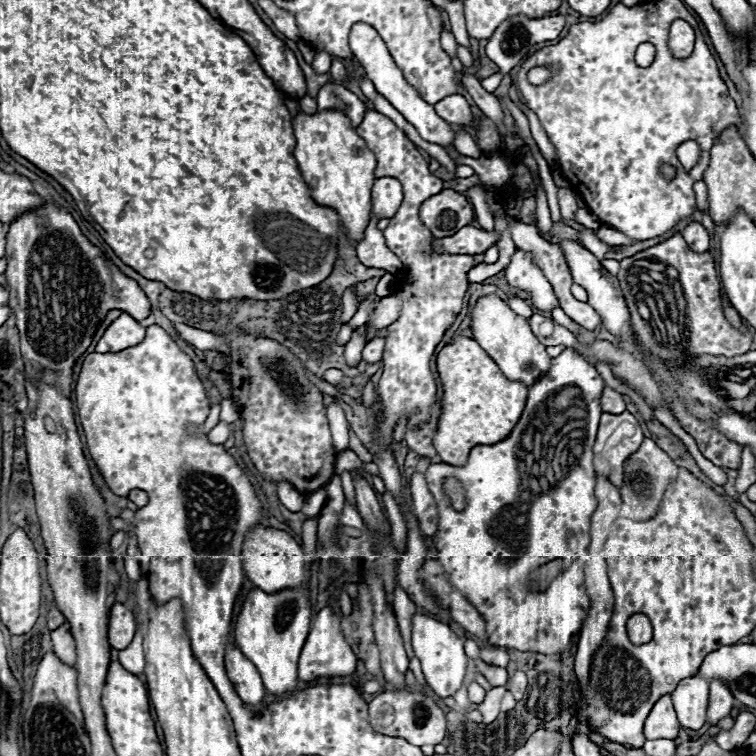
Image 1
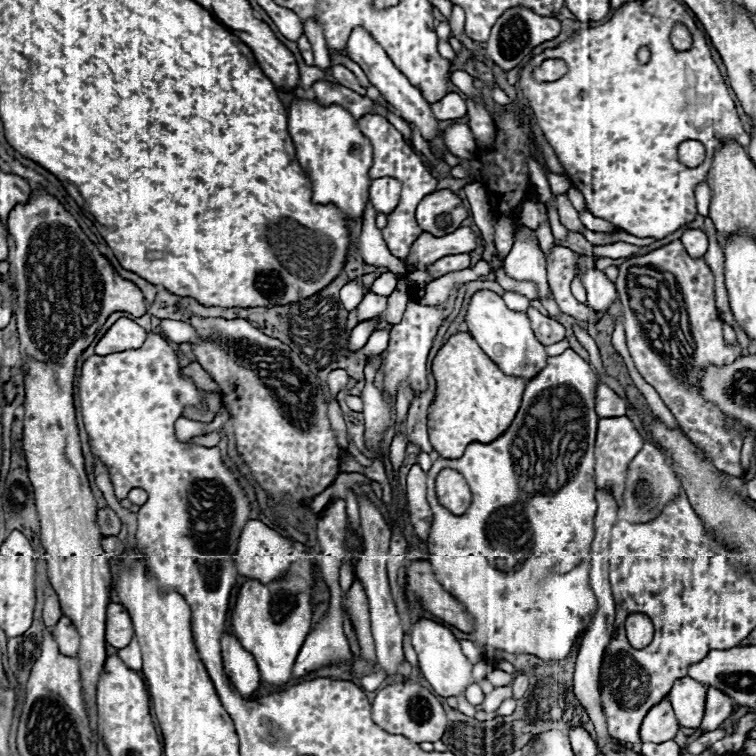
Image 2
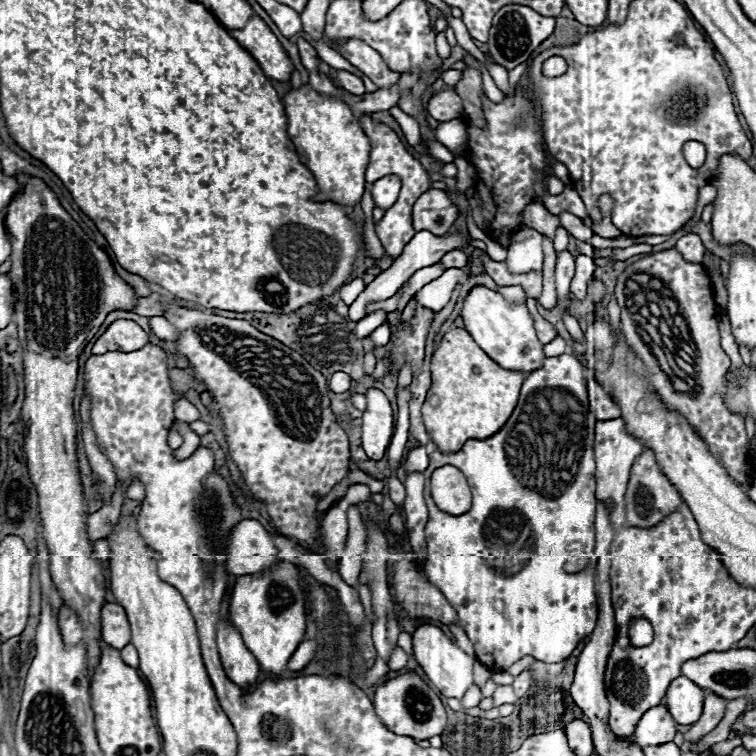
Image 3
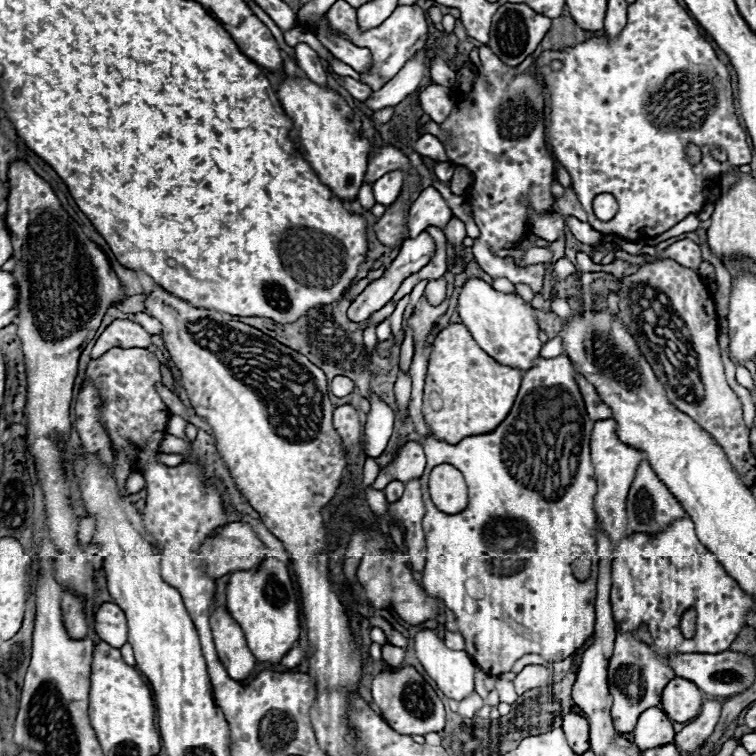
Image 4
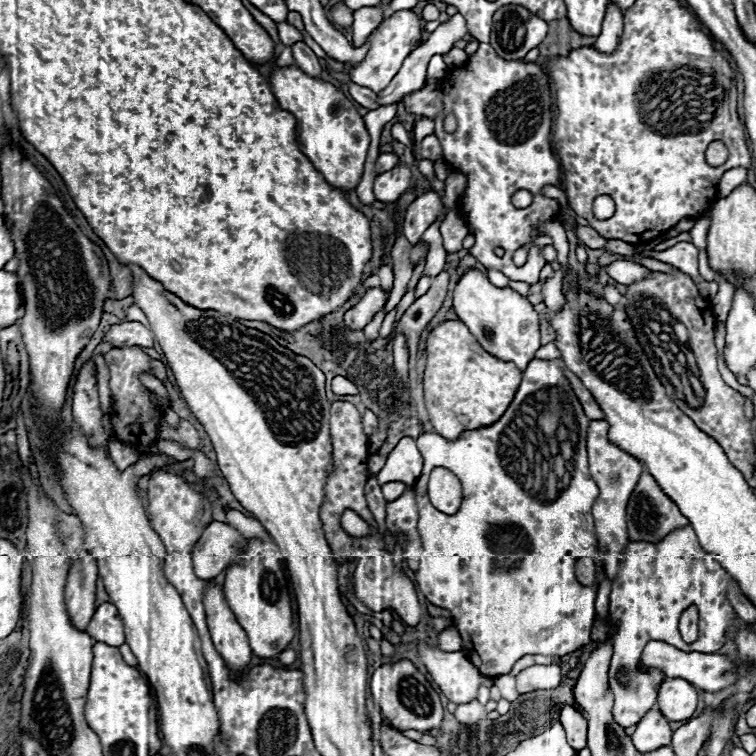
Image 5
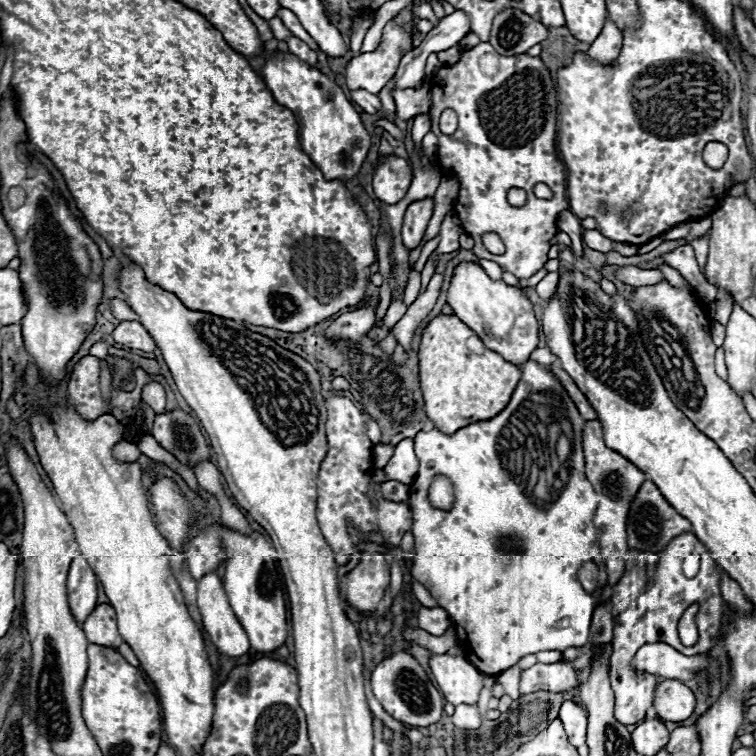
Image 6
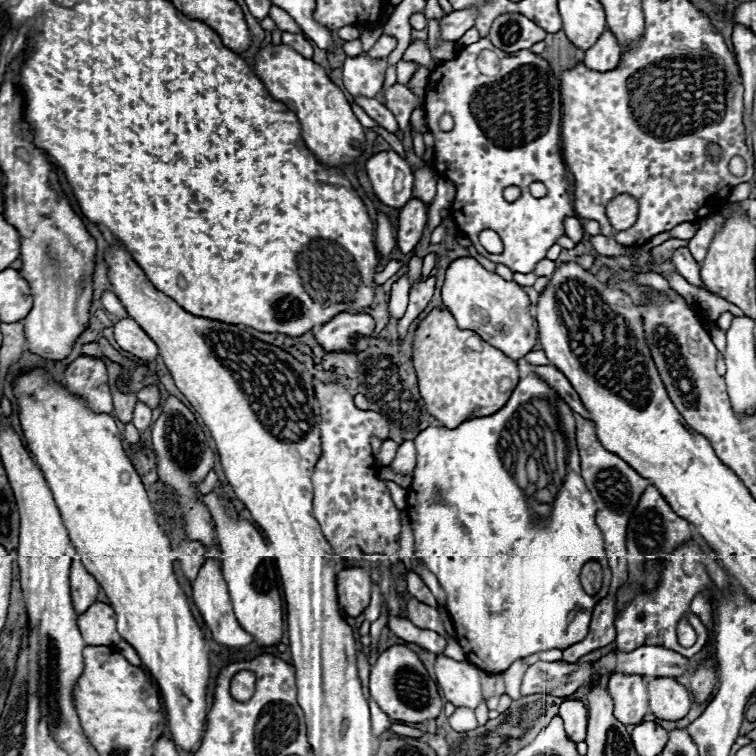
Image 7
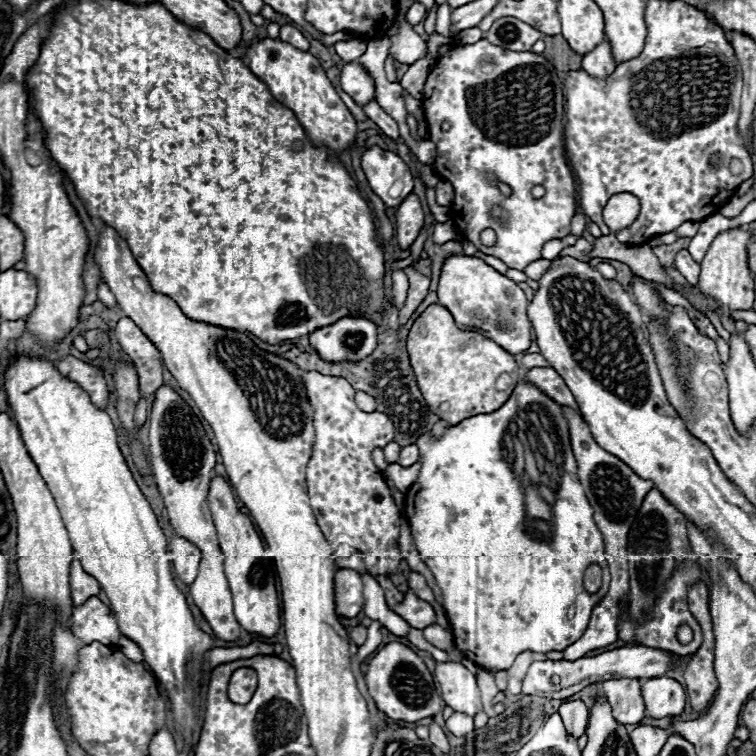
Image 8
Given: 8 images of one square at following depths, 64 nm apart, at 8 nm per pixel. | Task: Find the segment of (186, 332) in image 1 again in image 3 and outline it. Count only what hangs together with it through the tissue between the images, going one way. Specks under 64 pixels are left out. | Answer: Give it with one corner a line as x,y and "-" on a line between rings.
162,316
148,318
148,324
150,324
152,334
156,334
158,338
164,338
164,340
176,340
176,330
174,330
172,324
168,324

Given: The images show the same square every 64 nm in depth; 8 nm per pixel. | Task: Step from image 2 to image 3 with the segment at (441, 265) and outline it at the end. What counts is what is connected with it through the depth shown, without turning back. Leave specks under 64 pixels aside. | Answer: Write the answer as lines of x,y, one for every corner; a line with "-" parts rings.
452,250
442,258
442,266
444,268
462,268
468,264
468,256
460,250

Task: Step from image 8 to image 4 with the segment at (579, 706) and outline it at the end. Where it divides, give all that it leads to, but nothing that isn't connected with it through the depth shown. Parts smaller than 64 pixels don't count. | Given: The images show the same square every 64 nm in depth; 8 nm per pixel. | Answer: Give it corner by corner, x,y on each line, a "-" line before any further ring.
574,712
564,714
562,730
564,730
566,738
568,738
570,748
576,754
584,754
590,748
590,744
588,744
588,722
582,716
578,716

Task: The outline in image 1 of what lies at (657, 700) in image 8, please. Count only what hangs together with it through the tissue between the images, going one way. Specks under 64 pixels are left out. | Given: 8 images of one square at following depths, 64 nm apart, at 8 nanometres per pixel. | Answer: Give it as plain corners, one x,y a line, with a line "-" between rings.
702,676
684,678
670,694
678,720
684,728
698,730
704,726
708,708
708,682

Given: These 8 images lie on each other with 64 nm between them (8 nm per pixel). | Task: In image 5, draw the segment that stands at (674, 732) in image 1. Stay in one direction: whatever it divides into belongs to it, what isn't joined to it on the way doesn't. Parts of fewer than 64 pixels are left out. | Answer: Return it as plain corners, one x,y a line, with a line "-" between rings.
652,708
636,726
636,732
632,734
632,742
638,752
646,754
652,750
658,750
666,744
670,744
672,730
668,726
668,720
660,714
658,708

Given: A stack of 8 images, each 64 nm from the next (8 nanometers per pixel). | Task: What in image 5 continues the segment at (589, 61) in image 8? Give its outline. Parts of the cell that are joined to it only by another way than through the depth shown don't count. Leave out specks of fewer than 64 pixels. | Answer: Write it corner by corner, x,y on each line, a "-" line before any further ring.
610,4
608,10
606,10
606,16
604,16
604,26
602,26
602,32
600,36
596,38
594,42
594,48
602,54
612,54
618,44
620,44
620,36
622,36
622,12

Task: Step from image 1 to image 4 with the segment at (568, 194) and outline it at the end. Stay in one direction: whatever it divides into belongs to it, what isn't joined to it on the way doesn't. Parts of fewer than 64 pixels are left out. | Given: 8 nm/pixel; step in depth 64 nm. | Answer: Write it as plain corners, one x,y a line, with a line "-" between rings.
566,216
566,226
570,228
570,232
582,242
582,244
590,244
590,246
598,246
602,242
602,234
592,234
592,226
584,224
580,220
576,220
574,216

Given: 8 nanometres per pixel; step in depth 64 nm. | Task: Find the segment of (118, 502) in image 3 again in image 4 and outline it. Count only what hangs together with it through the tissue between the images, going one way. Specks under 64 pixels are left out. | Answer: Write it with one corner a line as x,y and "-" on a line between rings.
92,518
78,520
78,532
76,532
78,544
80,546
88,546
90,540
92,540
92,534
94,534
94,520

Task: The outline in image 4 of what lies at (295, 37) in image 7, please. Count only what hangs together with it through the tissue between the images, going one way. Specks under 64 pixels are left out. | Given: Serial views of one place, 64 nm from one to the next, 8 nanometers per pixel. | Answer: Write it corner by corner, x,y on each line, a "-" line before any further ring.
298,44
294,46
296,52
296,64
298,68
316,84
326,86
326,70
320,62
320,56
308,46
308,44

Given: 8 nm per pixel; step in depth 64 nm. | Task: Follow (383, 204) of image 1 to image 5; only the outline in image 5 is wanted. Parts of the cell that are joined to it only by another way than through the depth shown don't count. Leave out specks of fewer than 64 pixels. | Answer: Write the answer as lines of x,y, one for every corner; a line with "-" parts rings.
400,162
392,170
386,170
374,180
374,194
380,202
396,202
410,186
410,168

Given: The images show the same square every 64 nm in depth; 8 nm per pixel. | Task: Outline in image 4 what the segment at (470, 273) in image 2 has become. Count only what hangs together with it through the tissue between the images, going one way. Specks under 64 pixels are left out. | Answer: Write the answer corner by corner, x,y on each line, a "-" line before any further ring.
430,280
426,286
424,296
428,296
428,300
432,300
432,304
440,304
446,298
446,284
444,280

